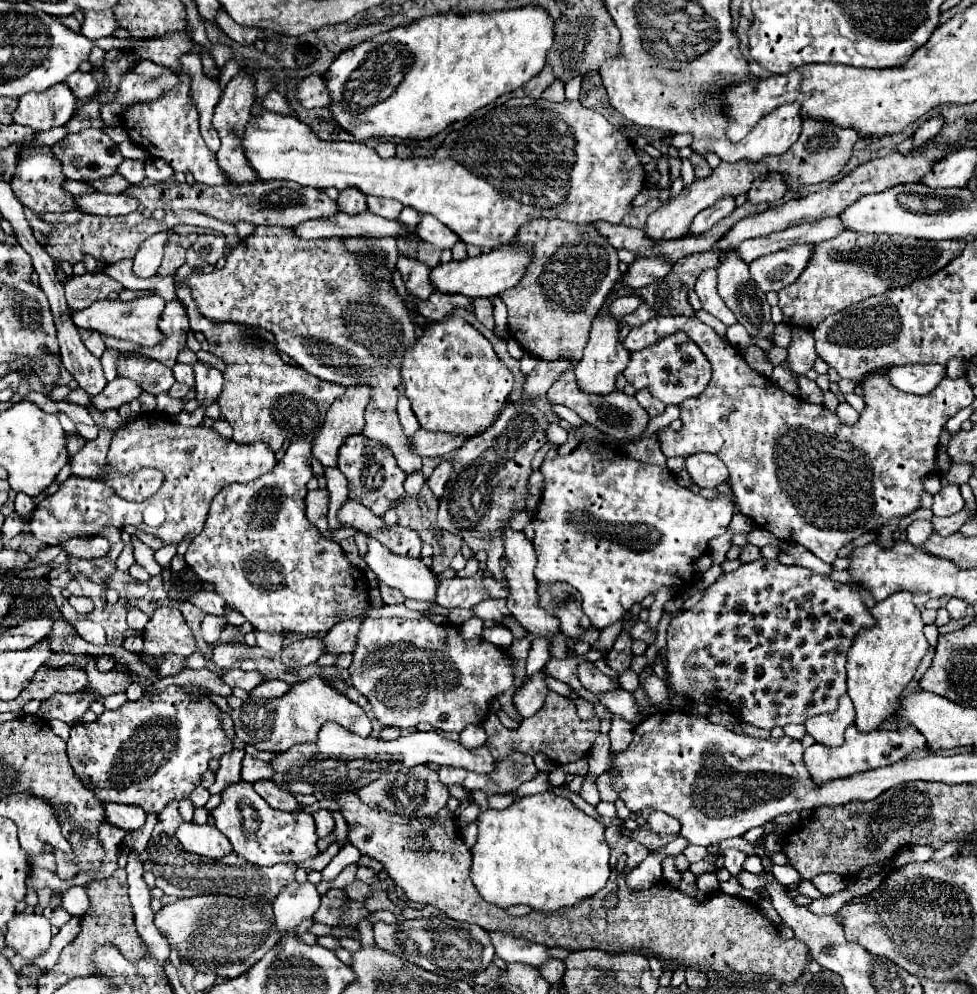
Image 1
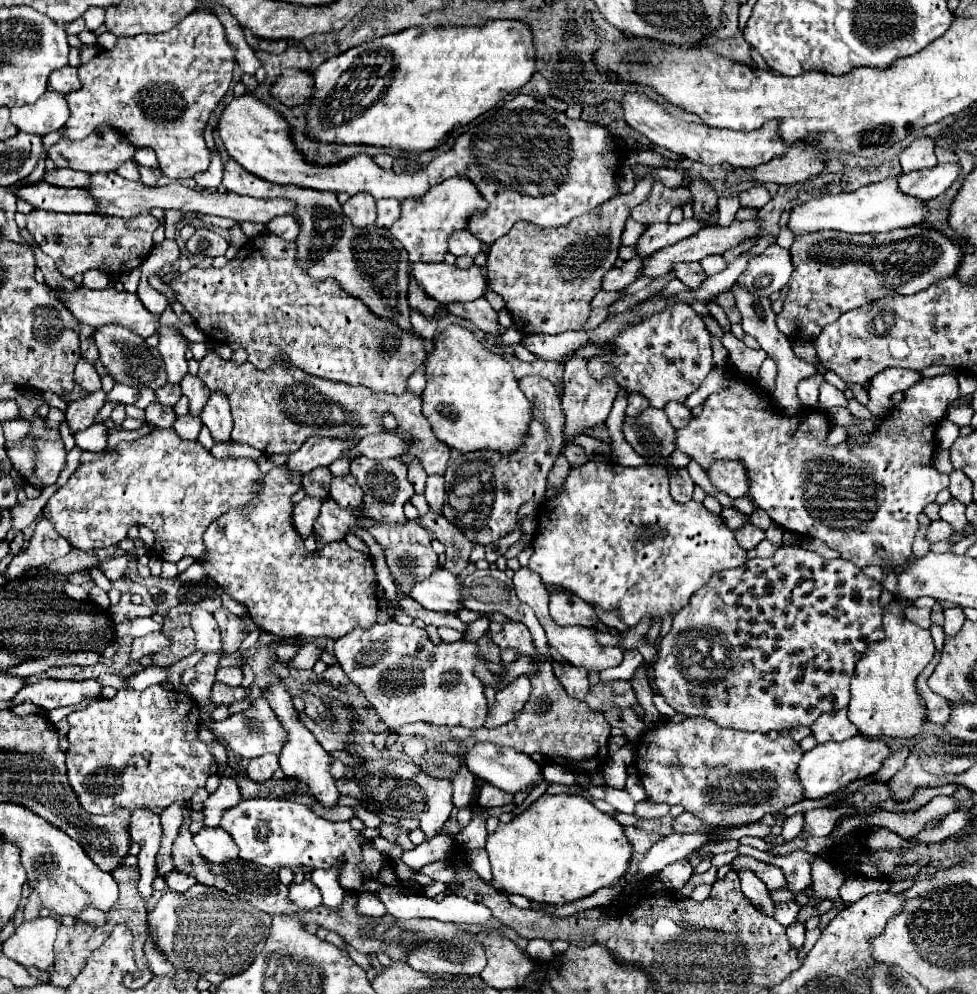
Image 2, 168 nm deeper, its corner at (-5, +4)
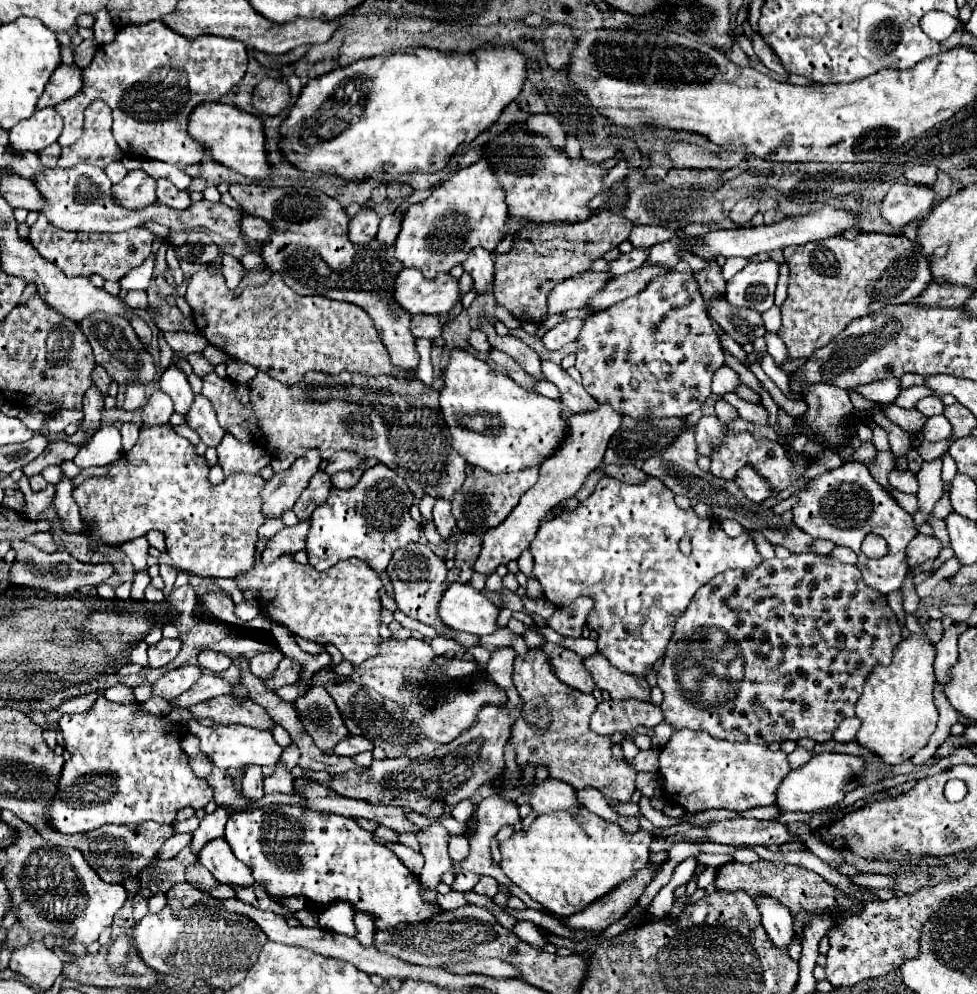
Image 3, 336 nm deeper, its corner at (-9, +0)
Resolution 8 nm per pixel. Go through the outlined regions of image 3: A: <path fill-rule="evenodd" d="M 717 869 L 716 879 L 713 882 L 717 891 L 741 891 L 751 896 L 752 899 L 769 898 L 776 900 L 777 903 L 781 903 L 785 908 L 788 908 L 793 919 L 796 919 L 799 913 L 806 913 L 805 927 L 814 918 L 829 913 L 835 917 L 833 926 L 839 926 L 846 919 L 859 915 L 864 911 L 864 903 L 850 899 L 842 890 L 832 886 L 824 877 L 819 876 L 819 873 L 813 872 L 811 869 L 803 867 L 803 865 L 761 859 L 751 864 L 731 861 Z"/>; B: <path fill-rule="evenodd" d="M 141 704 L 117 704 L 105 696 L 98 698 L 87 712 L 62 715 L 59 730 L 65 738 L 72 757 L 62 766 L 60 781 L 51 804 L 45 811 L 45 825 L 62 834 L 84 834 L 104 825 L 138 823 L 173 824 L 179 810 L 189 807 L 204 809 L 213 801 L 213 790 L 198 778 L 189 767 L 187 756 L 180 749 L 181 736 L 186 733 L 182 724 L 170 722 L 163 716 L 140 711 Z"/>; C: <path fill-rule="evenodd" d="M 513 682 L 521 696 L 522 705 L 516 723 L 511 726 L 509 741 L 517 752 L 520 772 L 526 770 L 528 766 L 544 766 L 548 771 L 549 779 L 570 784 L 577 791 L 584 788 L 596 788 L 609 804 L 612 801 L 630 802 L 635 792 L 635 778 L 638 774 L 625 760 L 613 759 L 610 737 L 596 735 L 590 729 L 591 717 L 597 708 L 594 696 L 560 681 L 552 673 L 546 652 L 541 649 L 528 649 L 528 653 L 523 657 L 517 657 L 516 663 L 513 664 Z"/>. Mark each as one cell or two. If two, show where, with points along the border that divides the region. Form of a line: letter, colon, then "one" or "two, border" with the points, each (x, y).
A: one
B: one
C: one

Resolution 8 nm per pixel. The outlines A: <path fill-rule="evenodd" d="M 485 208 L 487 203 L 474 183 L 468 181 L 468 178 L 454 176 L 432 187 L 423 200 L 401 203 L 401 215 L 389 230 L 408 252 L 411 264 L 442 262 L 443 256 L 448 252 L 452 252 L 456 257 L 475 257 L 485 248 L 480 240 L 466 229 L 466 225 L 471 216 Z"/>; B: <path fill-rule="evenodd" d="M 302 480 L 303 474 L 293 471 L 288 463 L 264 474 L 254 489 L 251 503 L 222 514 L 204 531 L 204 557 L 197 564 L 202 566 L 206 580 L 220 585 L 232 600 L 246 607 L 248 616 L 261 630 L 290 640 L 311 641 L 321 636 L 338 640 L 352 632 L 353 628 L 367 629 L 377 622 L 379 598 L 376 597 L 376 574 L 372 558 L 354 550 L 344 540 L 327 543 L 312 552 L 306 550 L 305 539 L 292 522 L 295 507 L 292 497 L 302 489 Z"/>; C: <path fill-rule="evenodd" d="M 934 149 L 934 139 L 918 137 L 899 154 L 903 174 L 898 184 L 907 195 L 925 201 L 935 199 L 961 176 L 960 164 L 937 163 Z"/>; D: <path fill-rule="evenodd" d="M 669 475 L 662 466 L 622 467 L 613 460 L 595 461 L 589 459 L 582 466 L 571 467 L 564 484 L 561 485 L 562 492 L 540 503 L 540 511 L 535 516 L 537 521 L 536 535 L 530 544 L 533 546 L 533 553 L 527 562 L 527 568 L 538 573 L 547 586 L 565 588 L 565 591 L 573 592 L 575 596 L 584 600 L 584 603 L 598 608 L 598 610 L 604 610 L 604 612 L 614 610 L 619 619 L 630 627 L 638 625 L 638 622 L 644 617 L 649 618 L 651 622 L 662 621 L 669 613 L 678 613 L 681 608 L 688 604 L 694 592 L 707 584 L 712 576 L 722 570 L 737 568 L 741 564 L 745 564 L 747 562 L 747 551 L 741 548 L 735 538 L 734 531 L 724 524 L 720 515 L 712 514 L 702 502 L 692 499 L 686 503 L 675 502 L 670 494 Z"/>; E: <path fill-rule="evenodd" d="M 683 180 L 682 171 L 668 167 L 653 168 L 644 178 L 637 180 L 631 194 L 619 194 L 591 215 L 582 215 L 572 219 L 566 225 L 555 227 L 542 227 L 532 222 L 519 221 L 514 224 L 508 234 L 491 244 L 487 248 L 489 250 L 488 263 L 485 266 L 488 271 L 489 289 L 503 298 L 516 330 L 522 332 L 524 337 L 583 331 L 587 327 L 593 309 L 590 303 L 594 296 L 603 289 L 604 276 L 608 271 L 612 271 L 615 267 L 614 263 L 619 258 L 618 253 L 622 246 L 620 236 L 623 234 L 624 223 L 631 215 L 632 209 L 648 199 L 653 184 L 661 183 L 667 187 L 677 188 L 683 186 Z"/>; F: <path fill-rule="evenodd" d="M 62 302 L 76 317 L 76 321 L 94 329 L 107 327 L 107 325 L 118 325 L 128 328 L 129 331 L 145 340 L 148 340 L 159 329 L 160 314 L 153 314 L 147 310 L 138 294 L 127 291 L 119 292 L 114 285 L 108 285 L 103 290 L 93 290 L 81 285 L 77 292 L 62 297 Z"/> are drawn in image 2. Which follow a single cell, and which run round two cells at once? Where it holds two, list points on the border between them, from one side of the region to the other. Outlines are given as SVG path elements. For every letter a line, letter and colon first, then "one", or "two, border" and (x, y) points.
A: two, border (465, 229), (456, 230), (446, 240), (449, 251)
B: one
C: two, border (937, 163), (931, 167), (913, 169), (903, 173)
D: one
E: one
F: one

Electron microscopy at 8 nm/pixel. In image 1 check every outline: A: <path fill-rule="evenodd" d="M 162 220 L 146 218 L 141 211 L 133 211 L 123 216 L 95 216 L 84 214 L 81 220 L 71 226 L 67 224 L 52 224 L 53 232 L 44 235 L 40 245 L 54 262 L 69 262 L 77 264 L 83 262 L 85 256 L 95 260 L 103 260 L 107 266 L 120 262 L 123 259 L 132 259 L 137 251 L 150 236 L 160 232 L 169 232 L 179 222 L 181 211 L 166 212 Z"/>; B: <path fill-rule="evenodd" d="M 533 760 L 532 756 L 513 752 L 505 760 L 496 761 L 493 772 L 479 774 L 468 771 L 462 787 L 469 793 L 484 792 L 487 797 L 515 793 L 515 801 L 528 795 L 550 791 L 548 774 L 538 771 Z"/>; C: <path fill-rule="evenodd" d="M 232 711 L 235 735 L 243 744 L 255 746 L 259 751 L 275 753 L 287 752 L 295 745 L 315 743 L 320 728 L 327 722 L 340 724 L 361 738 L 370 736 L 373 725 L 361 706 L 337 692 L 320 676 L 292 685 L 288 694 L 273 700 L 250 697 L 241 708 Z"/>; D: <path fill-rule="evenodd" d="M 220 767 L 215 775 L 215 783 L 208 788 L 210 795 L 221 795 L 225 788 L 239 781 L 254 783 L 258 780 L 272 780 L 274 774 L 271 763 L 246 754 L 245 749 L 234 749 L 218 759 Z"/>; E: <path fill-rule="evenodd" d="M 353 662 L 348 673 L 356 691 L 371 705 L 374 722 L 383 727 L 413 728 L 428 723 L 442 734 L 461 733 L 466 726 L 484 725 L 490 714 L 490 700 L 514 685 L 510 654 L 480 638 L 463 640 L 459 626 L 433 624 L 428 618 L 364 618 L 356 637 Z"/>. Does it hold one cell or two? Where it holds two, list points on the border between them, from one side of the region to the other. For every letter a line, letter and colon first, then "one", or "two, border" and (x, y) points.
A: one
B: two, border (538, 771), (526, 781), (515, 792)
C: one
D: two, border (245, 752), (240, 768), (242, 780)
E: one

